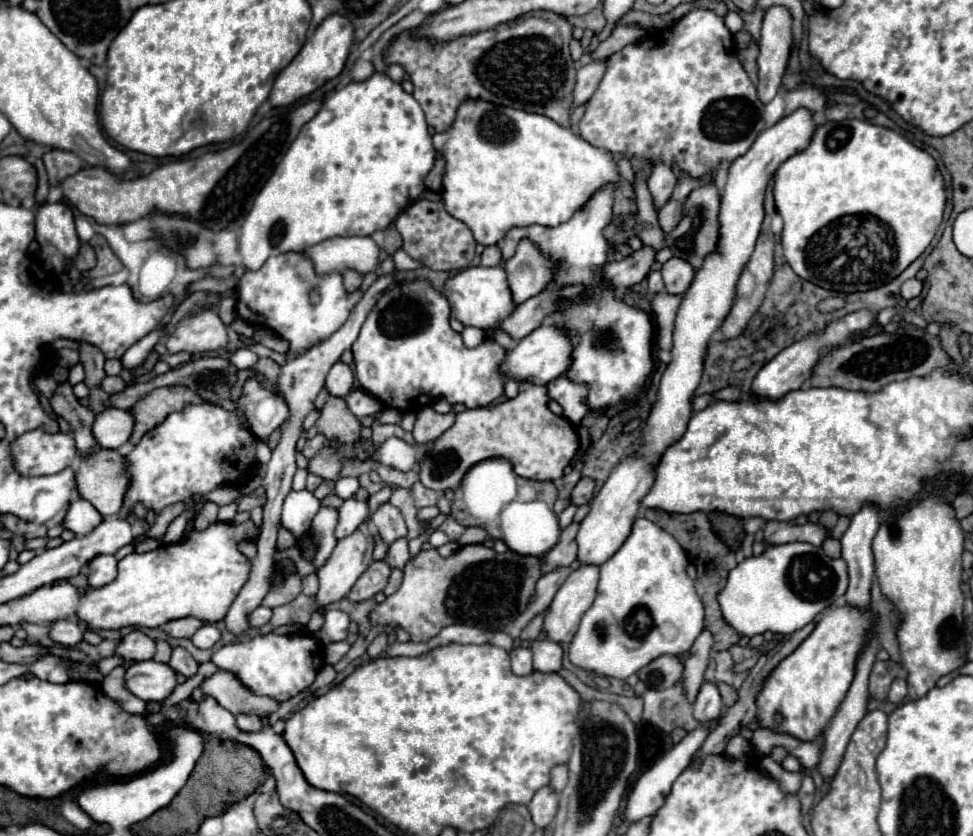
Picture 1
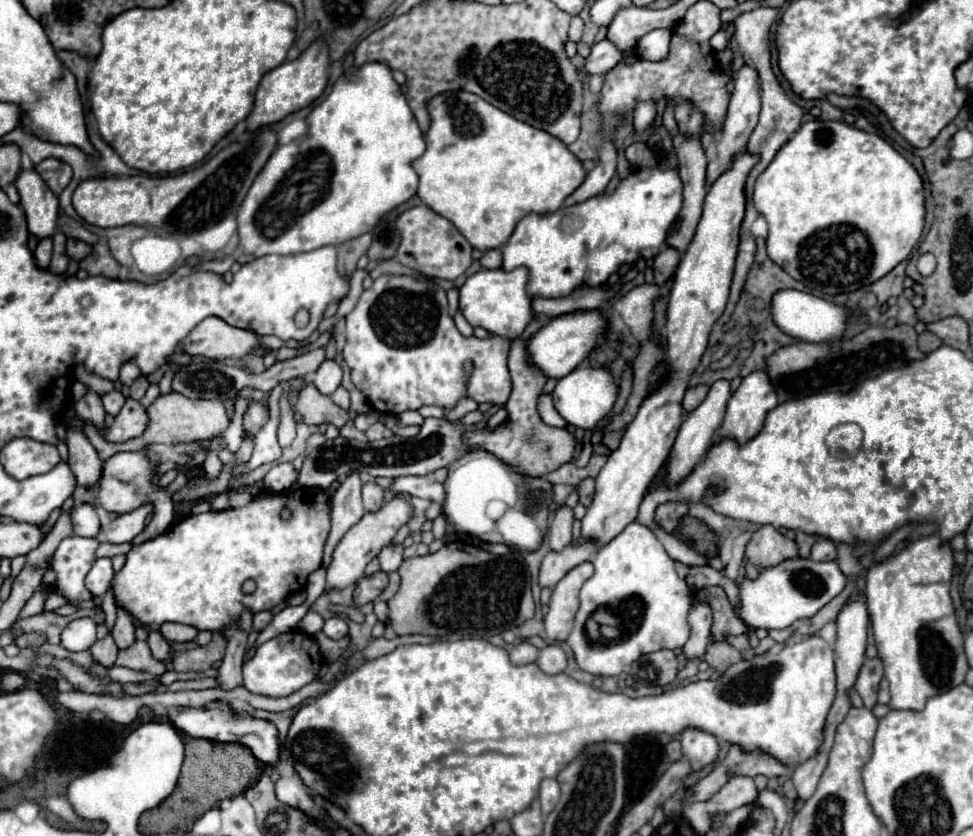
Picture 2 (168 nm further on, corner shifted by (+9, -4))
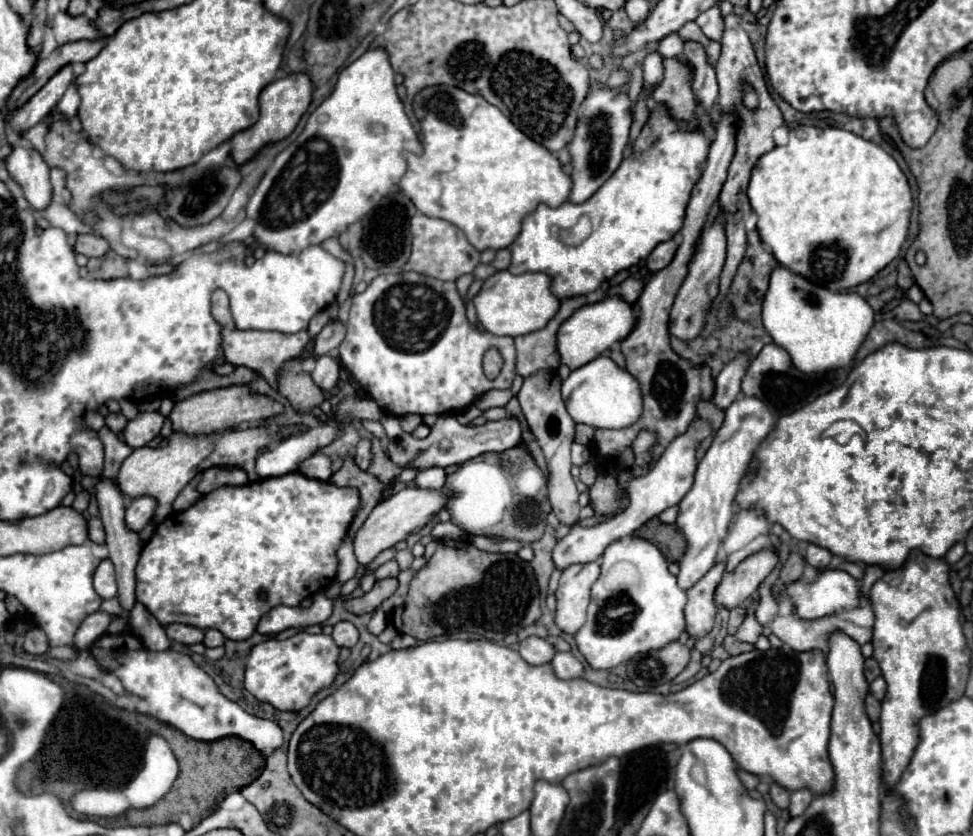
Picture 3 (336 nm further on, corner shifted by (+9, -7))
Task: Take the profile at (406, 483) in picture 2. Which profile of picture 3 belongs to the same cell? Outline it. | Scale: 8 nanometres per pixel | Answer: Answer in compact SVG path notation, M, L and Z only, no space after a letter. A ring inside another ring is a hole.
M433 466L429 470L419 470L419 474L415 478L415 484L419 488L441 488L445 484L445 478L447 478L445 468Z

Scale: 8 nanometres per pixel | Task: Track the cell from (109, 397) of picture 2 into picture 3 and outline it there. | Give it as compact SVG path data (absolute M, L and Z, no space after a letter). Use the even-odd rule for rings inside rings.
M109 414L105 420L107 420L107 426L111 428L111 432L115 432L115 434L121 434L127 426L127 418L123 414Z

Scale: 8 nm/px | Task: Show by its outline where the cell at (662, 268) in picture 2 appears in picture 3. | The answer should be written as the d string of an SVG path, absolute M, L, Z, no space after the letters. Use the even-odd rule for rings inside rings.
M667 240L667 242L661 242L653 248L653 252L647 256L647 268L651 272L657 272L657 270L663 270L675 256L675 250L677 250L677 240Z

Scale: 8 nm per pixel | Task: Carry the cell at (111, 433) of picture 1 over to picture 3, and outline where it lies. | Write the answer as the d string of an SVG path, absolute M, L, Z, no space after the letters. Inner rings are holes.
M139 412L135 420L131 420L123 432L125 442L131 448L147 446L155 436L159 436L165 418L159 412Z

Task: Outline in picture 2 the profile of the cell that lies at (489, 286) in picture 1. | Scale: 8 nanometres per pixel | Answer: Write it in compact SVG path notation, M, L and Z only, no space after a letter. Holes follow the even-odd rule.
M517 267L509 273L503 269L481 269L475 275L467 277L467 281L459 287L459 311L473 327L483 327L491 335L513 341L531 321L531 297L525 291L525 283L525 267Z

